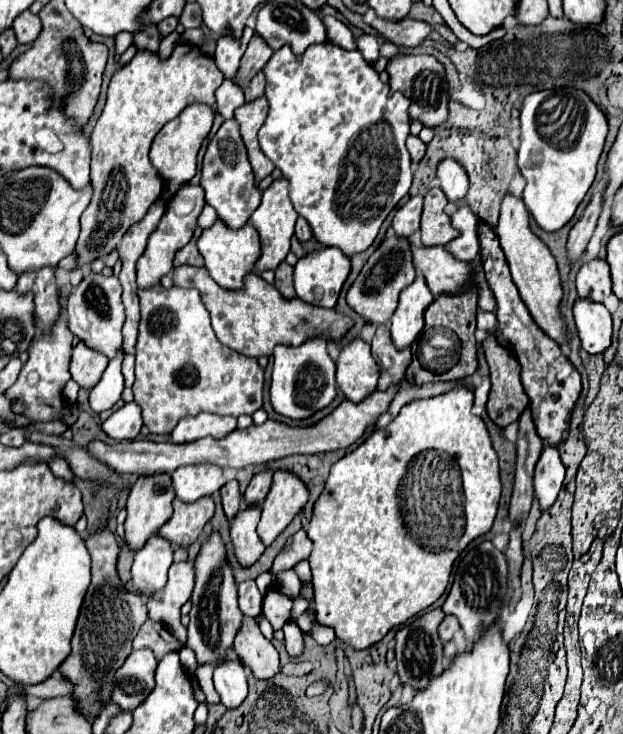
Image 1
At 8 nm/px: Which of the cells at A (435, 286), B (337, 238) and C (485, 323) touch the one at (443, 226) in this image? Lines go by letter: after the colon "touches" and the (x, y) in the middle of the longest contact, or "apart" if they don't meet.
A: touches (434, 245)
B: apart
C: apart

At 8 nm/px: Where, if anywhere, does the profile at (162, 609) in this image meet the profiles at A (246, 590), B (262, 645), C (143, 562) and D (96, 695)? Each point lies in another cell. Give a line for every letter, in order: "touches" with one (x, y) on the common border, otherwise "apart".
A: apart
B: apart
C: touches (164, 584)
D: touches (146, 608)

